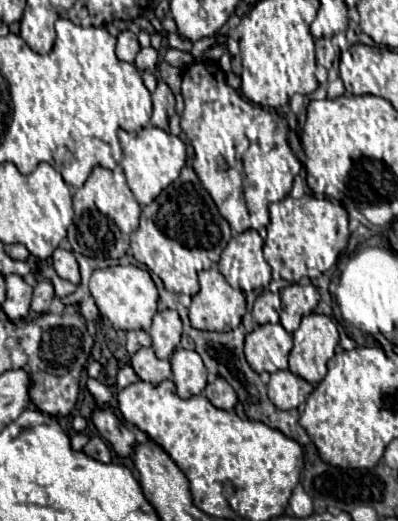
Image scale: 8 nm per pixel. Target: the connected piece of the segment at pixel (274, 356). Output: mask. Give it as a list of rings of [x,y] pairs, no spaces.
[[[264,324],[256,326],[246,336],[244,356],[248,364],[258,374],[262,374],[268,368],[274,370],[288,368],[290,348],[292,348],[292,334],[288,334],[280,324]]]

